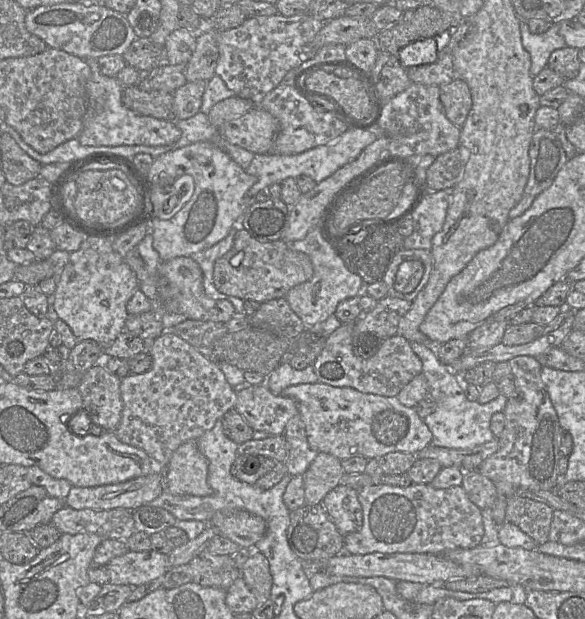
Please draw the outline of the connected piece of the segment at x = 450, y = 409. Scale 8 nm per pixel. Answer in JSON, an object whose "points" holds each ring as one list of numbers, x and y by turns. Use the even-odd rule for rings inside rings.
{"points":[[410,342,410,345,422,361,422,373,428,382,429,393,436,401,435,411,423,419,432,432,431,444,452,449,472,449,494,440,496,437,490,428,491,417,496,412,504,411,508,399,499,394,486,404,468,400,460,375,439,361,434,352,434,345,425,346,417,342]]}

